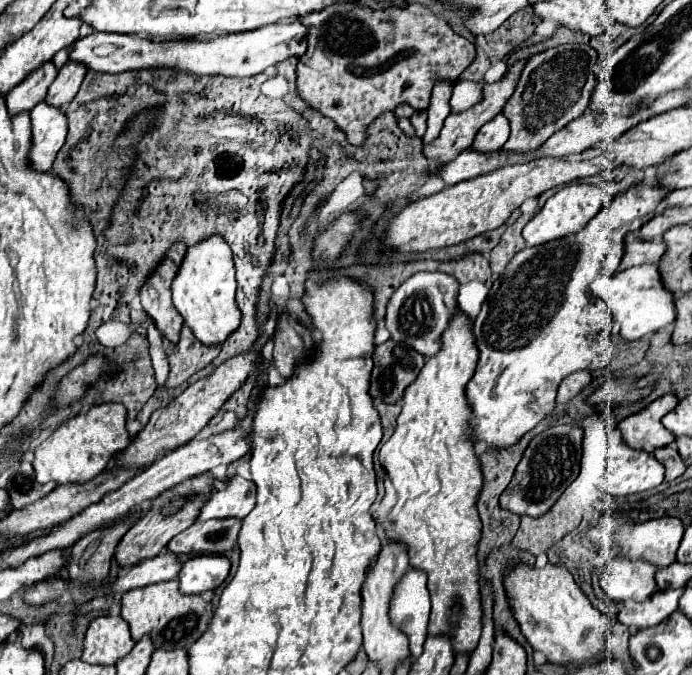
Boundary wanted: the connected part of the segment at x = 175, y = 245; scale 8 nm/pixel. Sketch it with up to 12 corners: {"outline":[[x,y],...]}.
{"outline":[[172,242],[140,286],[146,314],[168,340],[178,340],[182,316],[170,282],[186,254]]}

